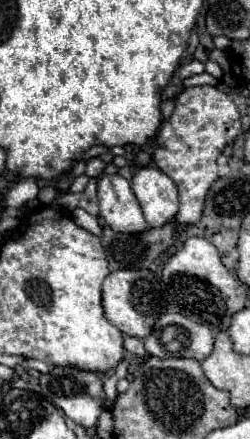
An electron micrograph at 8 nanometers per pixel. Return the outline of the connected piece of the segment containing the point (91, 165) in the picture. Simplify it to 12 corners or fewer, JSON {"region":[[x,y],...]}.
{"region":[[92,158],[86,166],[88,178],[98,178],[106,162],[102,158]]}

